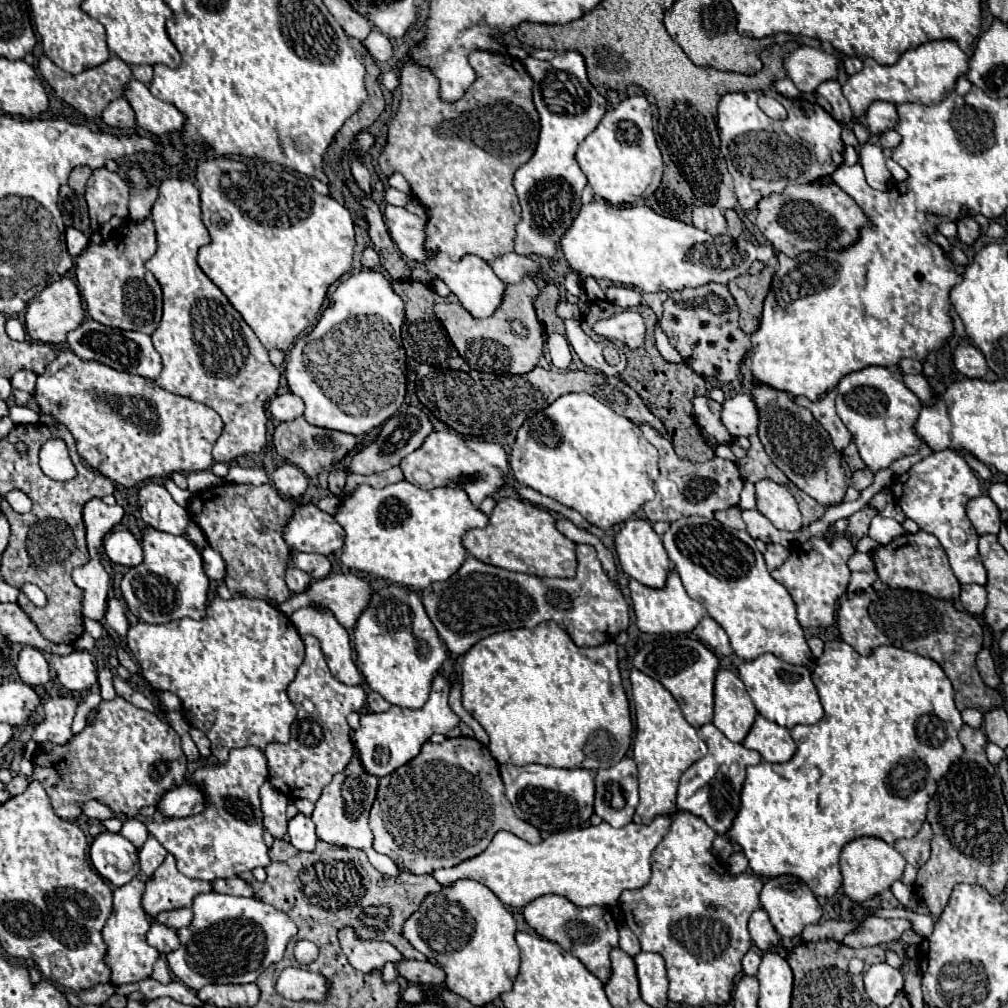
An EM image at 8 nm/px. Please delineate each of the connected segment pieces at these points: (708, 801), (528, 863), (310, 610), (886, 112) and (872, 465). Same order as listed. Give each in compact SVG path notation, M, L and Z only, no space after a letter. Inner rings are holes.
M712 723L702 725L698 729L698 735L708 745L708 755L696 761L692 767L688 767L680 777L676 813L692 813L704 819L706 825L714 829L718 835L726 837L726 831L730 831L734 823L734 815L738 815L742 783L746 779L746 767L758 765L762 763L762 759L758 751L750 751L740 743L728 741L724 733L720 733Z
M662 813L662 815L656 815L650 825L628 823L626 827L620 827L620 829L614 829L602 821L600 825L554 833L538 845L530 845L528 841L516 837L514 833L498 831L484 853L456 865L456 867L450 867L450 869L436 869L432 873L432 877L440 885L450 885L456 879L464 879L464 877L480 881L488 889L492 889L504 905L518 907L518 909L524 907L526 903L530 903L532 899L536 899L540 895L548 895L548 893L562 895L578 907L588 907L588 905L614 907L618 903L622 891L626 891L626 889L636 891L638 887L644 887L650 881L650 855L658 847L658 843L666 837L666 831L670 831L672 817L674 817L674 813Z
M304 607L304 609L294 611L290 615L290 621L294 623L300 635L310 633L320 641L326 663L332 675L340 683L346 683L346 685L362 683L362 673L352 661L350 635L330 611L324 611L318 607Z
M874 101L870 109L866 111L866 125L872 135L880 135L888 129L892 129L898 121L896 107L888 105L886 101Z
M872 365L848 373L840 379L838 387L836 413L852 433L852 441L858 445L860 457L872 473L888 469L896 459L914 455L918 451L922 439L914 435L914 423L918 421L922 403L910 389L906 389L898 369Z

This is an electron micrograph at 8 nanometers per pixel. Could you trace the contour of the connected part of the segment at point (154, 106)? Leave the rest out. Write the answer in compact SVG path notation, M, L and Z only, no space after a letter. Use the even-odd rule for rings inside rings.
M130 79L130 83L126 83L124 99L132 105L138 125L154 135L174 133L184 123L184 115L174 105L154 97L138 79Z

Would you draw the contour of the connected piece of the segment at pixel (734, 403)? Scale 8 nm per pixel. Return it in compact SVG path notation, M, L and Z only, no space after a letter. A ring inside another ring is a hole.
M738 393L724 401L722 423L728 427L732 437L748 437L758 433L760 413L750 393Z

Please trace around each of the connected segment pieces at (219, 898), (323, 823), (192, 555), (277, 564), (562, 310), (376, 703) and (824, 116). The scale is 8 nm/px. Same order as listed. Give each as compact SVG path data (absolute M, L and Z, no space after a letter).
M210 891L194 897L192 911L192 923L178 929L186 951L168 953L166 961L174 977L194 991L208 983L254 983L264 969L284 957L288 939L298 931L286 913L254 897Z
M354 751L354 757L344 767L344 771L334 775L334 779L324 787L320 799L316 801L312 821L316 823L318 839L322 839L326 843L332 843L332 845L340 845L340 847L364 849L368 853L370 863L378 871L396 877L398 875L396 865L394 863L384 863L390 857L378 855L372 849L372 831L368 827L368 813L370 813L370 807L372 807L374 797L376 797L376 789L378 789L378 777L376 775L366 775L366 771L362 771L362 761L358 759L358 751Z
M154 527L142 531L144 561L122 577L122 595L128 609L146 623L168 623L172 619L202 619L206 615L208 577L202 569L202 557L194 543L184 535L170 535Z
M236 485L212 487L194 493L188 511L194 523L204 531L206 541L220 551L226 563L224 583L232 593L240 593L248 599L264 599L270 603L284 603L290 591L284 583L284 569L290 561L290 545L282 539L282 527L290 523L294 511L302 503L298 499L286 499L278 495L276 487L266 485Z
M560 301L557 305L556 313L560 319L580 319L578 305L572 305L568 301Z
M370 691L368 693L368 707L370 707L370 711L380 713L380 711L388 711L390 709L390 703L382 695L378 695L376 691Z
M762 91L726 93L726 95L722 95L722 99L718 103L718 129L720 129L720 141L722 141L720 149L726 157L728 171L734 179L734 191L736 191L736 197L744 211L754 209L756 203L762 197L766 197L768 193L782 191L790 181L792 183L808 183L808 181L816 181L816 179L832 175L834 169L842 165L842 153L844 153L844 143L840 139L842 125L830 113L826 113L820 105L810 103L806 99L788 99L776 91L770 91L770 95L774 99L778 99L788 111L786 121L774 121L756 105L760 95L762 95Z

